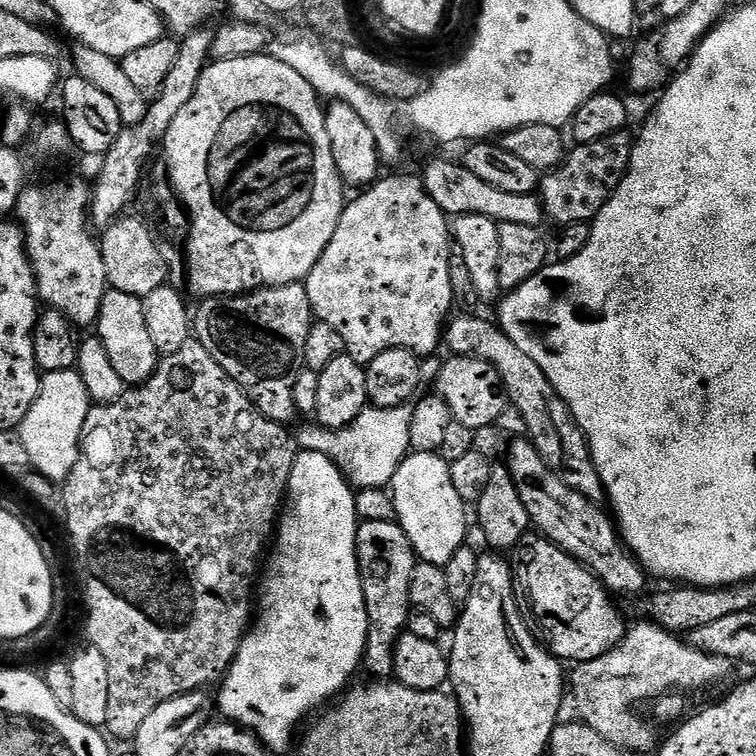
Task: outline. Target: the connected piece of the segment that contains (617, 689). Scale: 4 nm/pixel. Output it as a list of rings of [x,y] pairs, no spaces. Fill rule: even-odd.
[[[655,622],[647,623],[636,624],[633,628],[631,625],[617,648],[602,654],[602,658],[575,665],[570,672],[570,696],[576,699],[576,712],[580,715],[577,717],[602,734],[606,742],[623,748],[628,754],[651,753],[658,744],[652,733],[653,725],[632,708],[643,700],[655,702],[670,692],[689,694],[711,684],[720,684],[734,669],[733,661],[706,654],[677,633],[667,632]]]

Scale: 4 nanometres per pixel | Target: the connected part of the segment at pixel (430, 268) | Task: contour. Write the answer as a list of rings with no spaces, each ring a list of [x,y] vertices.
[[[419,175],[386,176],[377,179],[374,184],[367,185],[361,191],[364,193],[353,204],[352,201],[345,203],[344,213],[338,222],[338,230],[334,230],[334,238],[330,238],[326,250],[318,258],[314,270],[310,270],[306,281],[313,317],[319,323],[334,326],[334,330],[338,330],[338,334],[342,334],[345,353],[353,356],[359,364],[365,366],[374,358],[378,358],[378,354],[382,354],[386,350],[398,350],[399,348],[405,348],[416,356],[427,358],[439,344],[441,347],[446,325],[454,312],[452,308],[454,308],[455,296],[450,282],[450,250],[454,243],[454,237],[450,227],[450,217],[443,212],[438,206],[438,202],[434,202],[434,198],[425,190],[424,181]]]

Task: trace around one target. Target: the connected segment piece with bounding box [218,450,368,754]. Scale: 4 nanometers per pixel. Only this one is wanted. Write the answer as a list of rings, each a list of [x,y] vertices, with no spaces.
[[[303,450],[297,451],[294,470],[290,474],[290,482],[288,483],[286,511],[282,516],[282,526],[277,527],[274,533],[274,543],[271,545],[270,555],[267,557],[266,567],[263,569],[262,579],[258,584],[258,611],[255,613],[254,623],[251,625],[250,630],[244,634],[244,641],[240,643],[240,649],[234,658],[234,662],[228,667],[228,671],[224,673],[222,683],[219,685],[219,688],[221,687],[220,700],[218,696],[219,715],[221,712],[224,715],[221,717],[225,721],[247,728],[252,735],[260,739],[261,744],[268,749],[269,753],[276,754],[276,752],[286,751],[292,744],[292,735],[295,734],[296,727],[304,719],[307,721],[317,711],[315,708],[319,704],[325,703],[324,705],[327,705],[333,698],[339,697],[353,683],[354,677],[352,675],[355,674],[356,668],[358,672],[361,667],[366,638],[368,637],[368,611],[366,610],[366,598],[364,597],[364,580],[360,576],[360,563],[356,557],[357,523],[356,492],[352,484],[345,479],[339,466],[331,461],[326,454]]]

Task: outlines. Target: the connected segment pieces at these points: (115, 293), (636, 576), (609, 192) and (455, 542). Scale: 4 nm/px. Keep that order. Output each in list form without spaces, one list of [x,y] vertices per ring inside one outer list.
[[[109,288],[102,298],[100,316],[94,328],[106,346],[106,352],[110,354],[110,362],[113,363],[114,370],[118,370],[118,378],[122,378],[128,386],[145,384],[154,374],[162,357],[158,354],[154,342],[150,342],[150,329],[146,326],[143,299],[134,294],[122,294],[122,290]]]
[[[516,438],[509,444],[512,445],[508,448],[506,467],[518,486],[531,527],[566,550],[578,563],[588,567],[609,592],[618,596],[643,597],[646,592],[644,587],[650,581],[649,573],[626,547],[613,517],[607,511],[604,513],[597,501],[566,486],[560,475],[544,461],[531,439]]]
[[[628,130],[615,132],[612,136],[589,144],[576,144],[573,152],[569,151],[559,166],[543,173],[538,195],[549,221],[553,220],[556,226],[563,226],[595,220],[628,173],[634,147],[634,136],[630,133]]]
[[[410,451],[398,466],[390,483],[390,491],[396,520],[402,530],[406,530],[406,538],[410,538],[412,548],[423,563],[446,565],[460,548],[465,547],[470,512],[464,509],[467,508],[466,502],[458,498],[458,490],[454,490],[450,463],[443,455]]]

